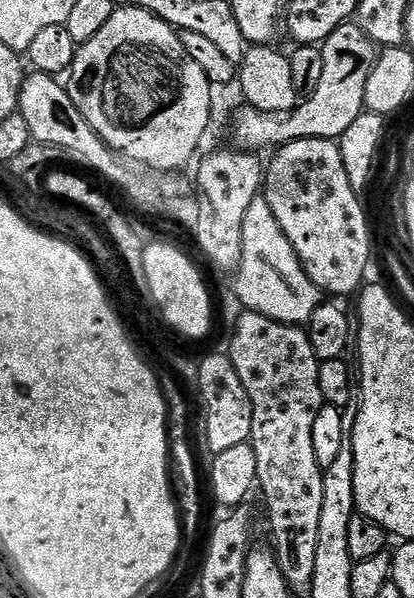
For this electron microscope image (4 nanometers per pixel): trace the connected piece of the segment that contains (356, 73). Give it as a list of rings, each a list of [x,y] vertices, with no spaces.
[[[357,24],[345,26],[338,25],[331,36],[320,45],[323,52],[323,77],[319,80],[319,88],[315,88],[315,96],[304,99],[290,114],[267,114],[259,112],[255,107],[248,104],[242,105],[242,110],[233,118],[233,142],[232,145],[238,150],[262,152],[268,146],[280,148],[289,142],[300,138],[331,138],[340,139],[347,128],[351,128],[355,116],[359,116],[365,110],[365,93],[367,92],[367,80],[377,63],[379,46],[369,38],[367,32],[361,30]]]

